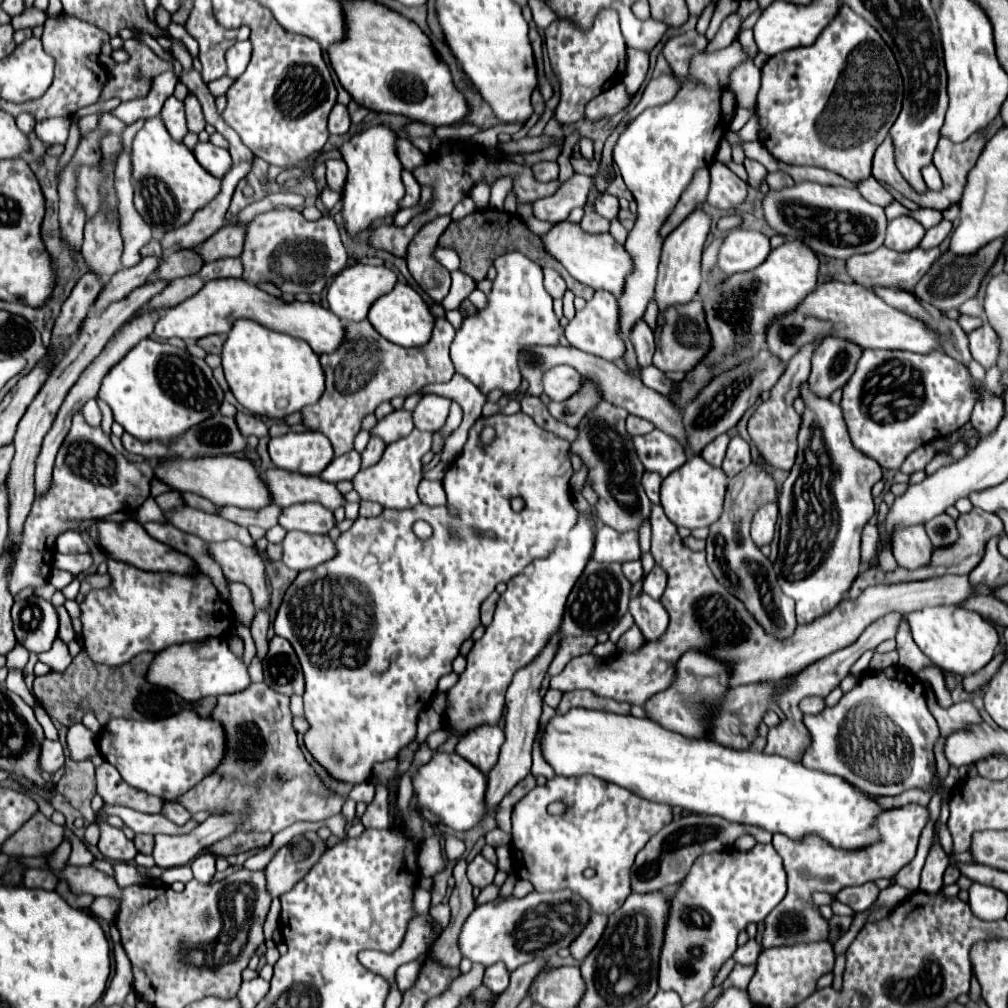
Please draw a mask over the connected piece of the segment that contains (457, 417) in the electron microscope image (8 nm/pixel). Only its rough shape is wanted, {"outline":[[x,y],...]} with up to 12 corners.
{"outline":[[451,404],[445,426],[441,428],[449,436],[461,424],[461,406]]}

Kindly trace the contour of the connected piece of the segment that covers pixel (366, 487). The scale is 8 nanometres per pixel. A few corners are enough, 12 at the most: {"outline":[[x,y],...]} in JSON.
{"outline":[[431,432],[391,442],[353,478],[361,502],[419,504],[421,456]]}

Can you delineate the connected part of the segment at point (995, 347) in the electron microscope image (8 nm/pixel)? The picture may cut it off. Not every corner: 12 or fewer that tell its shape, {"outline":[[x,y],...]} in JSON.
{"outline":[[989,324],[969,334],[969,350],[985,370],[997,362],[999,338]]}

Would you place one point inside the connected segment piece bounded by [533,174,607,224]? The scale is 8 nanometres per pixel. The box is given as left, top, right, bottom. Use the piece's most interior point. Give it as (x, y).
(573, 193)

